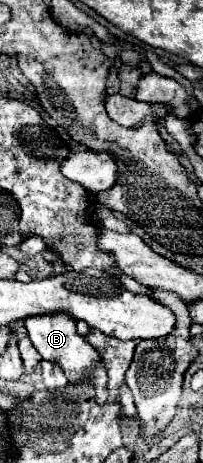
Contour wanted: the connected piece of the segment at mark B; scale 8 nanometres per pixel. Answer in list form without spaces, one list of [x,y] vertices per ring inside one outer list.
[[[45,314],[45,316],[33,316],[25,320],[27,334],[35,346],[35,350],[43,356],[43,360],[59,366],[63,374],[67,376],[69,382],[93,382],[95,386],[95,400],[99,404],[105,404],[109,394],[107,394],[107,374],[105,366],[101,366],[101,356],[89,342],[77,334],[75,320],[67,314]]]

